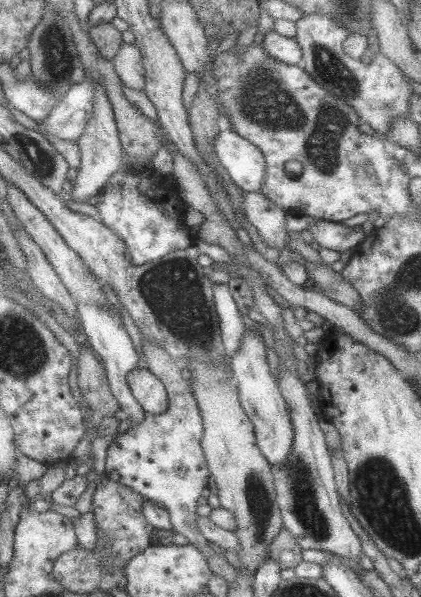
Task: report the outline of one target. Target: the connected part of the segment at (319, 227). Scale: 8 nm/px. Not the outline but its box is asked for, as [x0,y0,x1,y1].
[307,219,366,253]

